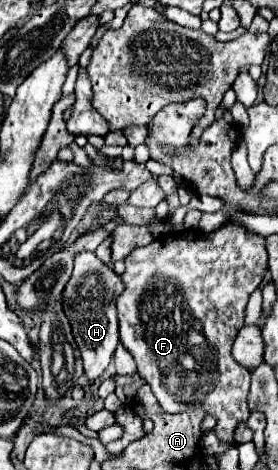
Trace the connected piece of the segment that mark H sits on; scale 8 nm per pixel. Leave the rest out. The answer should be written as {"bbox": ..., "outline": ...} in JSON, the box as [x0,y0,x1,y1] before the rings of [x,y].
{"bbox":[63,253,125,381],"outline":[[[81,253],[75,259],[73,275],[63,291],[63,311],[75,333],[75,343],[81,351],[85,375],[95,381],[109,365],[115,347],[119,345],[119,319],[117,319],[117,297],[123,293],[125,285],[121,277],[95,253]]]}

